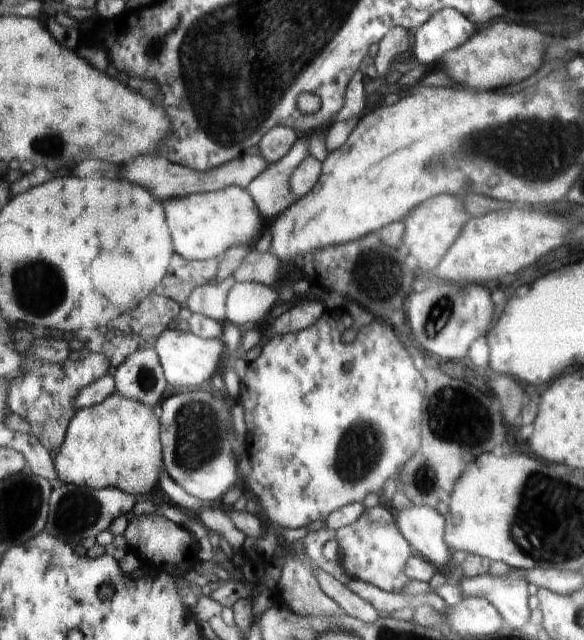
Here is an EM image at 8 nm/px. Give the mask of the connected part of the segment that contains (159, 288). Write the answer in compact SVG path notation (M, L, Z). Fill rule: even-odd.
M173 252L163 280L151 292L184 304L194 288L207 284L215 278L220 259L221 257L215 257L190 261Z

